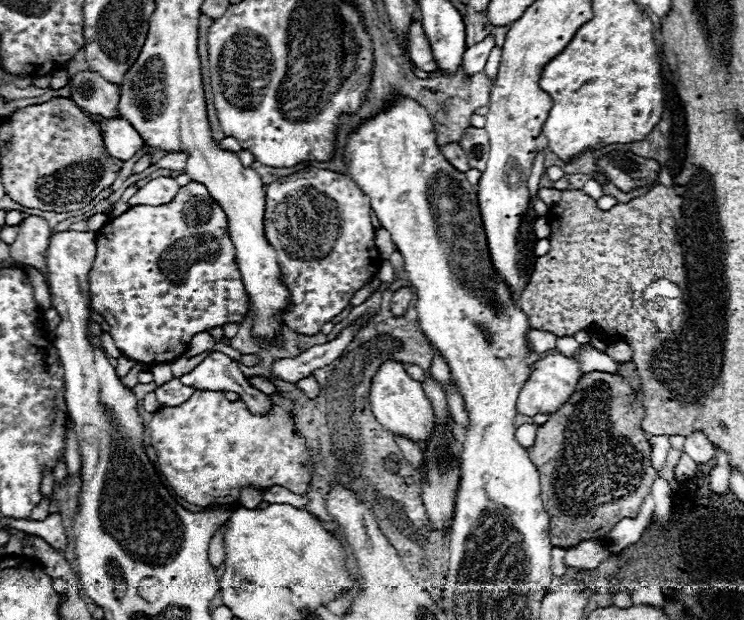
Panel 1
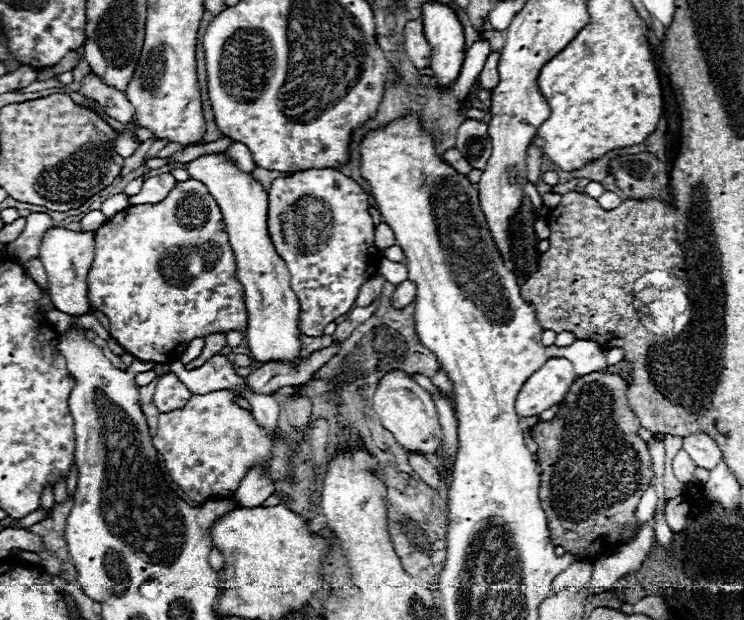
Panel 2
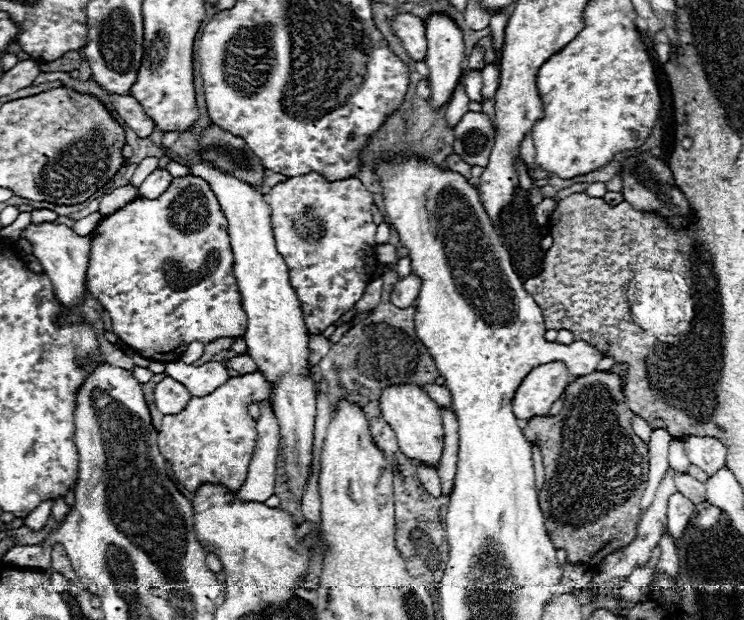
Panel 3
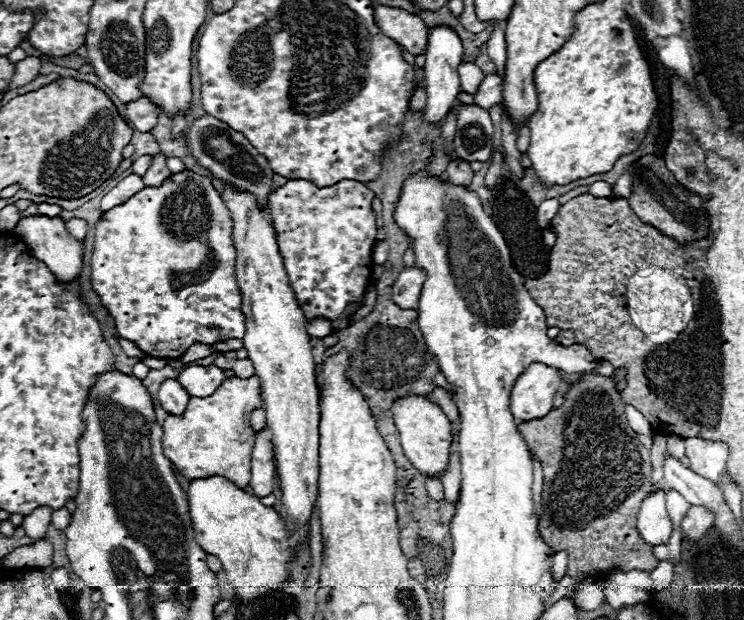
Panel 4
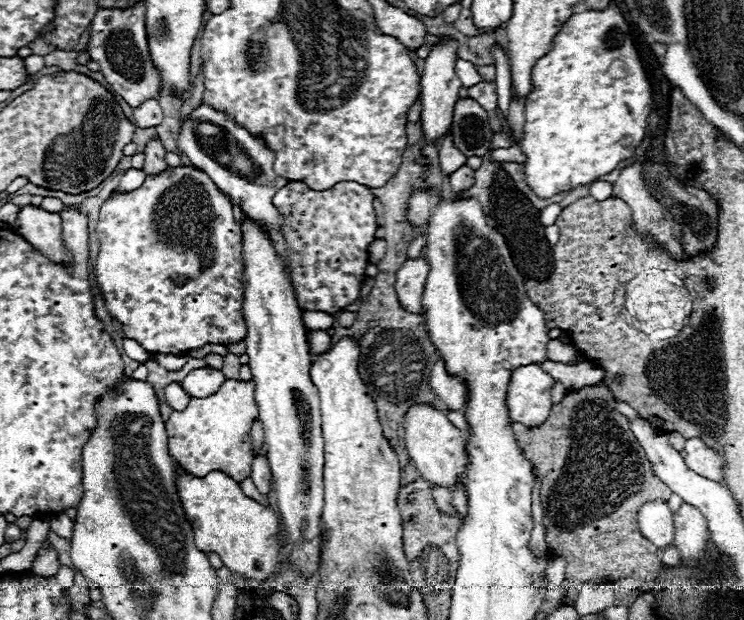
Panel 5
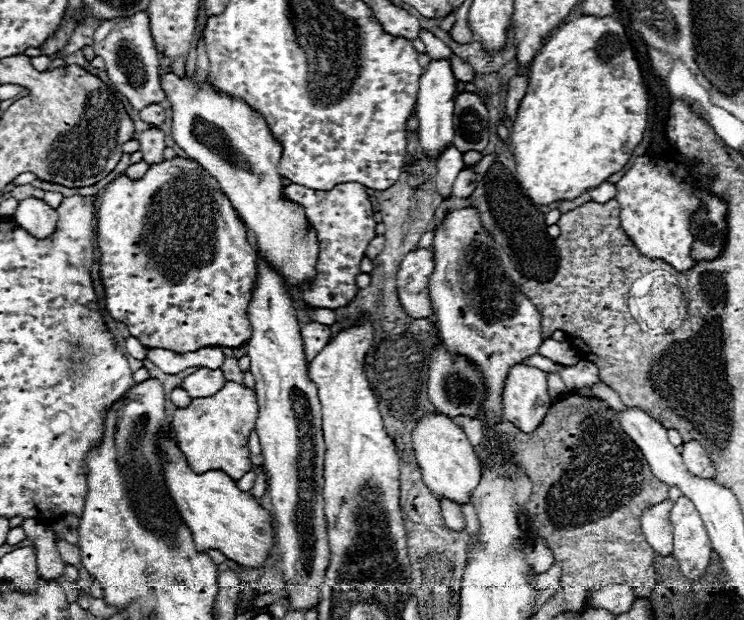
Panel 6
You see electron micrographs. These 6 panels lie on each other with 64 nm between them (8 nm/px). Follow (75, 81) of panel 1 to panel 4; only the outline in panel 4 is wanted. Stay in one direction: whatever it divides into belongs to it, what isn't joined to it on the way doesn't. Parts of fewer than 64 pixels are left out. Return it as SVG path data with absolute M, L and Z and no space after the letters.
M140 98L126 102L124 120L138 132L150 132L158 124L158 112L146 98Z

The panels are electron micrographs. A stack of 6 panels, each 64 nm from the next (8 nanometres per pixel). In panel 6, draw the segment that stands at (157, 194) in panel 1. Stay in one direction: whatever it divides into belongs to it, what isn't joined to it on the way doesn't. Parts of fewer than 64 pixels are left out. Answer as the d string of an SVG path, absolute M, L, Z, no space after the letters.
M152 128L140 134L140 152L144 154L144 162L148 166L152 164L160 164L164 160L162 152L164 152L166 144L164 144L164 132L160 128Z

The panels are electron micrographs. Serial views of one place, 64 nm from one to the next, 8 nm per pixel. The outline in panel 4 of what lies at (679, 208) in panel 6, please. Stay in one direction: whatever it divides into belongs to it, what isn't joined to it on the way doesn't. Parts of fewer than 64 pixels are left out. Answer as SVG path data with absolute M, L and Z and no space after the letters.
M630 174L620 176L620 180L616 182L612 194L614 194L614 196L620 196L620 198L628 198L628 196L630 196L630 184L632 184L632 176L630 176Z

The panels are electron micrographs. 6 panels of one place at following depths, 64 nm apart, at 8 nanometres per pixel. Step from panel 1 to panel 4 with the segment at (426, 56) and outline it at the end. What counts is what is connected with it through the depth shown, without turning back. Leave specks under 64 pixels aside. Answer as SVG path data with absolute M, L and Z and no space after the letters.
M378 6L376 24L380 30L396 40L406 52L418 56L424 54L428 44L428 26L416 16L400 8Z

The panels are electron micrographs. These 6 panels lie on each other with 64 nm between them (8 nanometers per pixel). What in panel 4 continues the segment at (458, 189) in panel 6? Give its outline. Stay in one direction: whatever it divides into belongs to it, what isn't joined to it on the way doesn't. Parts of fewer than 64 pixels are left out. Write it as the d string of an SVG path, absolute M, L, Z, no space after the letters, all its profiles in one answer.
M464 160L448 162L446 172L444 172L444 178L450 178L454 184L466 184L466 186L472 182L472 176L474 176L474 172L472 172L470 164Z

